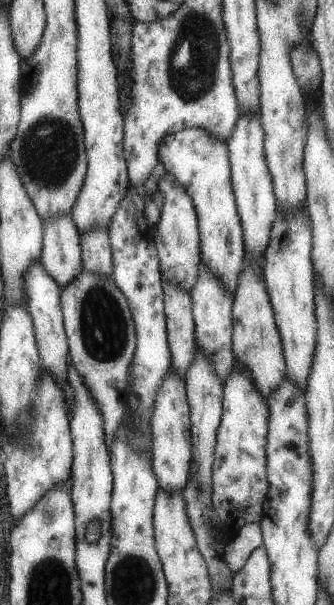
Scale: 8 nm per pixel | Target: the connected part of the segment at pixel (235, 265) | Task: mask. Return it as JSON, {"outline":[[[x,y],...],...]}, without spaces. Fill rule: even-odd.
{"outline":[[[184,128],[159,139],[157,159],[165,173],[170,174],[192,200],[197,217],[201,261],[233,295],[243,267],[244,242],[231,188],[225,143],[200,128]]]}

